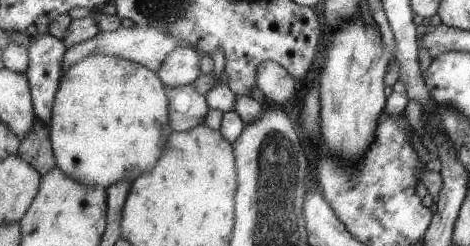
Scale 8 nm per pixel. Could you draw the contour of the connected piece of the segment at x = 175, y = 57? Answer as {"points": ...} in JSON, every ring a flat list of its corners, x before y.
{"points":[[181,44,169,52,161,68,157,70,159,78,167,88,192,84,202,74,199,69,203,54,196,46]]}

